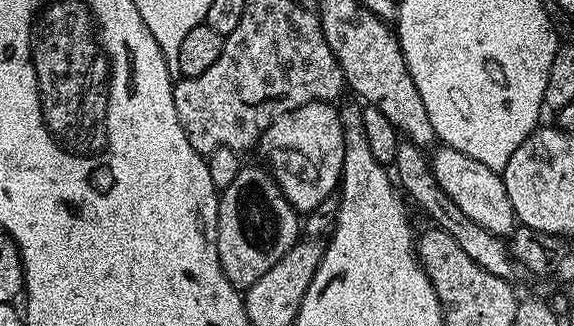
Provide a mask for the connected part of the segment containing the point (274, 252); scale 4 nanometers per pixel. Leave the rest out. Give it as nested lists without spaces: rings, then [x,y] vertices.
[[[242,166],[232,184],[222,188],[218,196],[216,266],[238,289],[262,282],[264,274],[302,238],[302,216],[286,201],[272,172],[261,167]]]

